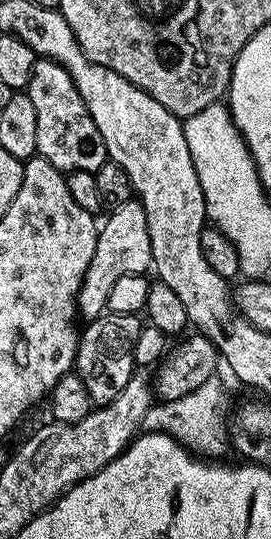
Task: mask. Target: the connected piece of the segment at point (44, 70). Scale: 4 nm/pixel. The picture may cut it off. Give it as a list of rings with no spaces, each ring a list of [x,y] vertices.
[[[38,58],[31,69],[31,81],[27,88],[31,97],[31,105],[35,105],[35,141],[37,154],[51,161],[62,173],[71,171],[88,171],[95,173],[107,161],[103,137],[99,137],[99,129],[95,129],[95,121],[91,121],[91,113],[87,113],[87,105],[83,105],[83,97],[79,97],[79,89],[75,89],[75,81],[63,65],[50,59]]]

